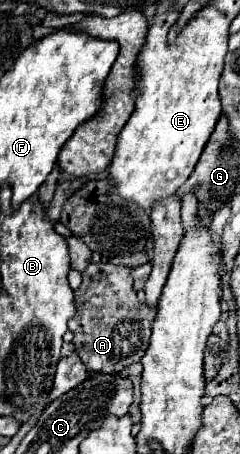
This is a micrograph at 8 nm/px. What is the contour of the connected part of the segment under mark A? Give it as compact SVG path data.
M91 263L83 271L83 283L75 289L77 313L69 323L73 331L75 353L81 357L89 371L123 371L139 361L147 351L151 337L151 321L155 311L137 301L133 289L131 269L113 263Z

